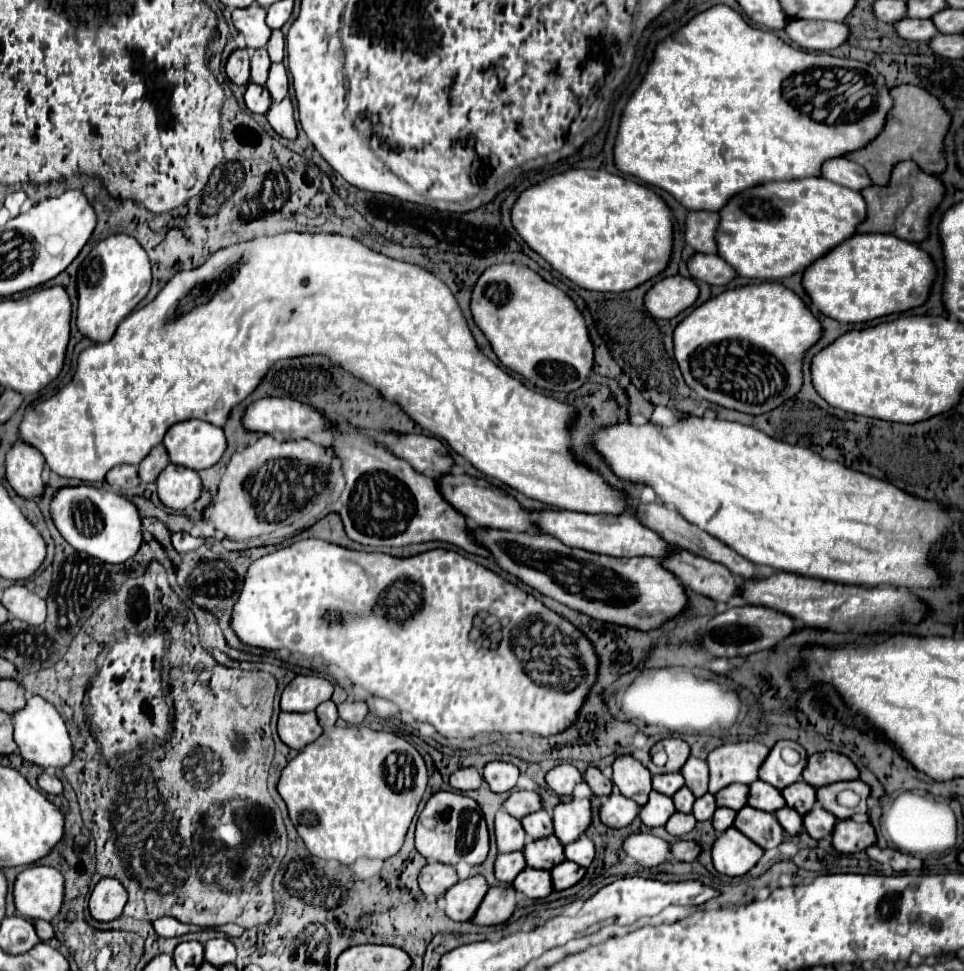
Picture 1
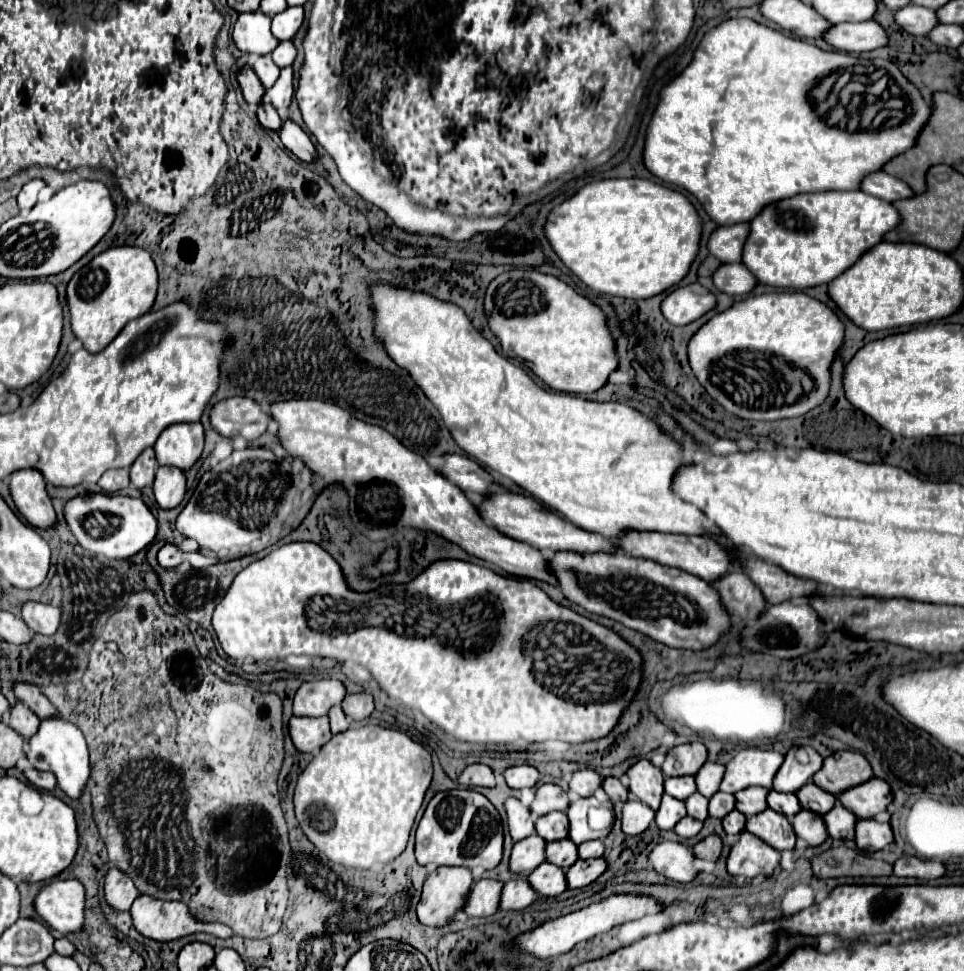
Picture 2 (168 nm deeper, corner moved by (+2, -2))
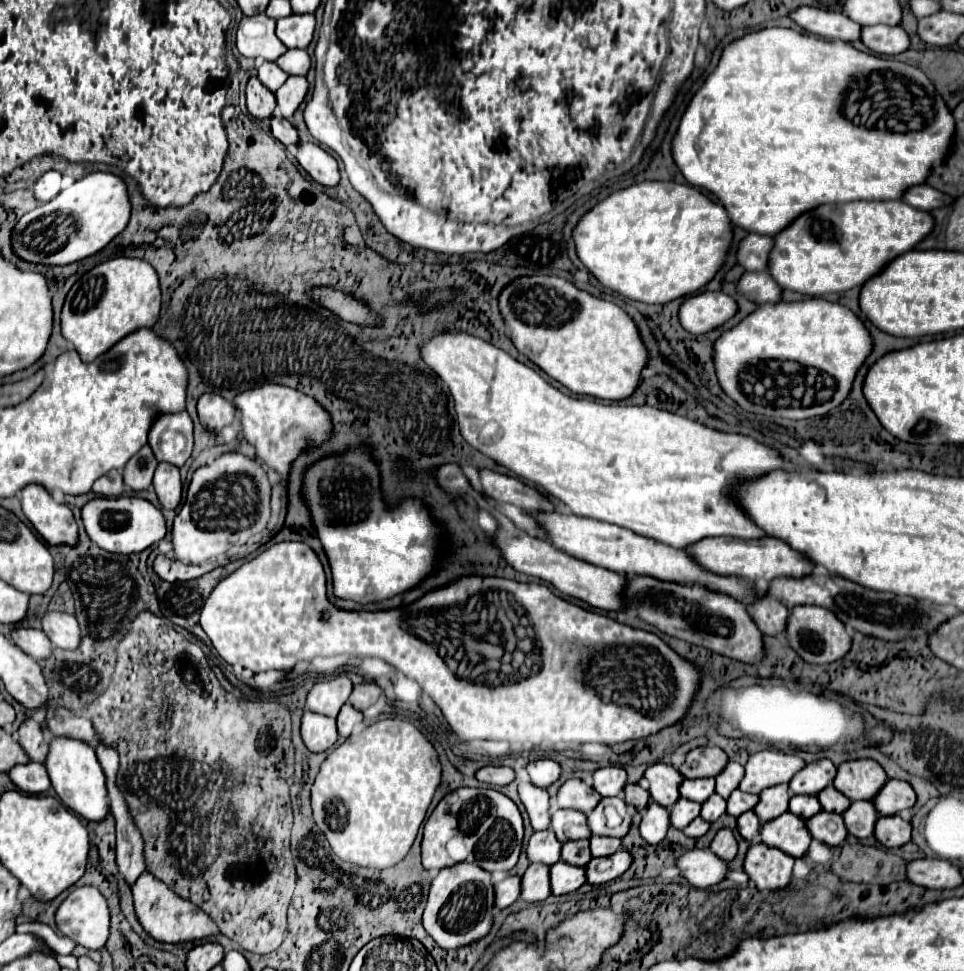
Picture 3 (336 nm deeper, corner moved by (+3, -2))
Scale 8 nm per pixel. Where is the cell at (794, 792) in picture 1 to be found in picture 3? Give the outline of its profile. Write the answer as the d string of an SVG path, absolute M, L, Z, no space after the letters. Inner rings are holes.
M826 786L826 790L820 790L816 798L818 798L818 802L822 802L824 812L842 814L842 810L846 810L850 806L850 800L844 794L840 794L834 786Z

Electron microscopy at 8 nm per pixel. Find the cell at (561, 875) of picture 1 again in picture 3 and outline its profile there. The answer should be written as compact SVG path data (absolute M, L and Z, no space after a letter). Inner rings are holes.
M620 850L618 854L612 854L610 858L592 858L586 864L586 882L588 884L606 884L626 872L632 858L628 852Z

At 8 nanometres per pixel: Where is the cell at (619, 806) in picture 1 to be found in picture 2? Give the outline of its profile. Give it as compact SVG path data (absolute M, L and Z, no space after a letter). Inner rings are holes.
M631 796L623 808L623 832L637 836L643 834L655 820L655 810Z

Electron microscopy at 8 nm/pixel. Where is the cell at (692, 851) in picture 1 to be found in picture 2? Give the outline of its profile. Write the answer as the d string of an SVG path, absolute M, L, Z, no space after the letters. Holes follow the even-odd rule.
M711 834L705 840L701 840L699 844L695 844L695 856L701 860L717 862L717 858L721 856L721 850L723 850L723 840L717 834Z

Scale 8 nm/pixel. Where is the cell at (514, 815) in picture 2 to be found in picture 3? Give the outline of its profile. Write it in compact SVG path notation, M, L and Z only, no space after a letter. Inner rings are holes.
M526 780L526 782L518 784L518 796L526 808L532 830L534 832L546 830L550 824L550 796L548 796L548 792Z

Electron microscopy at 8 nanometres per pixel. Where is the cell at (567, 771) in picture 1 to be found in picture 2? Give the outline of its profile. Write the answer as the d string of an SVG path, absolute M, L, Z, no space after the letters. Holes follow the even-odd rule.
M585 768L573 774L569 782L569 790L575 796L593 796L593 792L601 788L601 784L603 784L603 778L599 776L599 772L593 768Z

